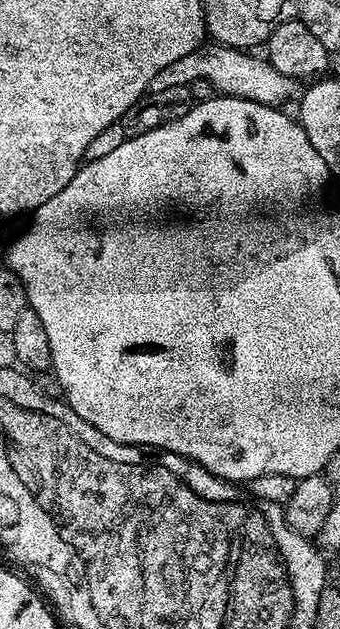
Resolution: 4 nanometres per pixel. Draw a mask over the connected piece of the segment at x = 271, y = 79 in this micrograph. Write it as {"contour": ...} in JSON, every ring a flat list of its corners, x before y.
{"contour":[[218,44,209,46,189,52,189,56,181,56,181,60,173,60,173,64,161,68,161,72,153,76,151,90,161,92,165,88,190,87,195,80,200,78,207,80,220,95,253,100,273,107,278,107,300,93,300,83,296,79,277,72,277,68,273,68,266,57,254,58,254,53,233,50,230,46]]}

